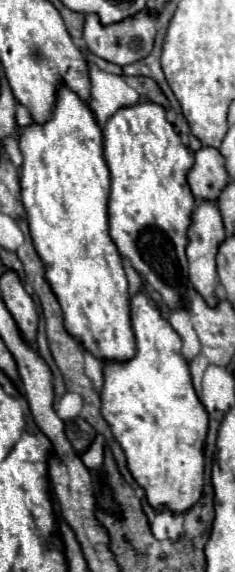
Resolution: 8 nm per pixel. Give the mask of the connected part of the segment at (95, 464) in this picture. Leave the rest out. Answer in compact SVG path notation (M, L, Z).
M98 435L98 437L94 439L94 443L90 445L90 449L82 455L84 465L88 465L94 475L96 475L96 469L100 469L100 461L104 459L102 453L104 453L104 439L102 439L102 435Z

